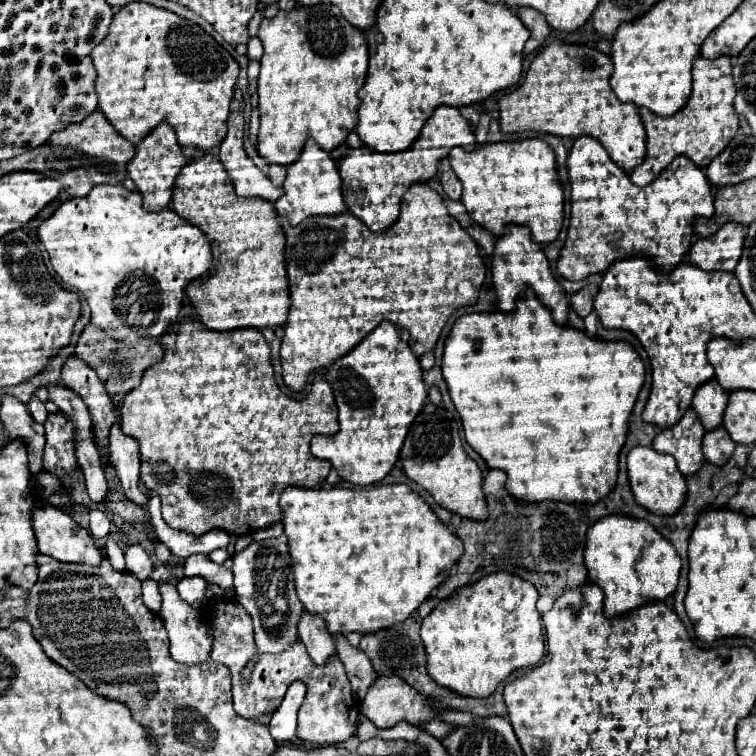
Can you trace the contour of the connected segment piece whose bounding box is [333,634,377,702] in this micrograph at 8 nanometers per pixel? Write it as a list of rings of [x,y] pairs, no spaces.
[[[333,634],[333,640],[337,644],[337,654],[339,654],[341,662],[345,664],[345,672],[347,672],[347,678],[351,682],[353,694],[361,702],[365,698],[367,688],[377,678],[377,674],[371,666],[371,660],[359,648],[351,646],[343,634]]]

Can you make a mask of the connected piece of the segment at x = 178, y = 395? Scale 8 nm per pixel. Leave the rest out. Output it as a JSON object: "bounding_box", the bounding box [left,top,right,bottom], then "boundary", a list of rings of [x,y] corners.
{"bounding_box":[119,320,339,534],"boundary":[[[189,320],[181,324],[181,330],[177,332],[177,344],[175,350],[165,350],[165,356],[161,360],[161,364],[153,364],[153,368],[145,370],[145,376],[141,378],[139,388],[135,388],[133,392],[127,392],[121,400],[119,406],[121,412],[121,430],[127,436],[133,436],[139,442],[139,450],[141,450],[141,482],[149,488],[155,490],[161,498],[161,506],[163,506],[163,520],[177,530],[185,530],[191,534],[205,534],[213,528],[221,528],[229,534],[249,534],[253,530],[259,528],[267,528],[273,522],[281,520],[281,508],[279,508],[279,494],[285,486],[303,486],[303,488],[313,488],[317,486],[321,480],[327,478],[331,464],[329,460],[321,460],[321,458],[313,458],[311,450],[309,450],[309,442],[315,434],[335,434],[339,430],[339,422],[337,422],[337,406],[335,406],[335,398],[333,398],[333,390],[331,386],[323,380],[323,378],[315,378],[311,384],[311,394],[305,396],[305,402],[295,400],[295,398],[287,398],[275,378],[273,378],[273,368],[271,368],[271,354],[269,354],[269,344],[263,336],[261,330],[255,328],[237,328],[237,332],[213,332],[209,328],[205,328],[199,320]]]}

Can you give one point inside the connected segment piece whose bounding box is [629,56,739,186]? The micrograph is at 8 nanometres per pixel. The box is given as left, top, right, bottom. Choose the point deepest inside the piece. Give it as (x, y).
(707, 123)

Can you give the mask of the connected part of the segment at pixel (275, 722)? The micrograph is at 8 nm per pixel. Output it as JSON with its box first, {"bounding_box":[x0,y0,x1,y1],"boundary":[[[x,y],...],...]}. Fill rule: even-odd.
{"bounding_box":[269,682,305,742],"boundary":[[[293,682],[289,686],[281,706],[277,708],[277,712],[273,714],[273,718],[269,722],[269,732],[277,742],[287,742],[295,736],[297,710],[299,710],[303,698],[305,698],[305,686],[301,682]]]}

